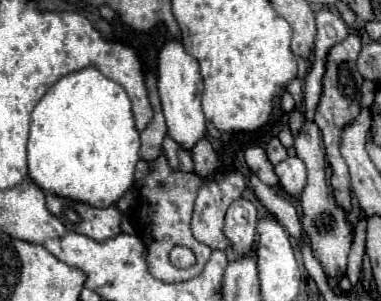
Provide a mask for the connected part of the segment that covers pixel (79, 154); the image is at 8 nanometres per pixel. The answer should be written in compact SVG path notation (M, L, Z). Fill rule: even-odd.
M89 66L63 76L35 106L27 146L29 176L45 192L107 208L133 188L139 148L141 138L127 92Z

